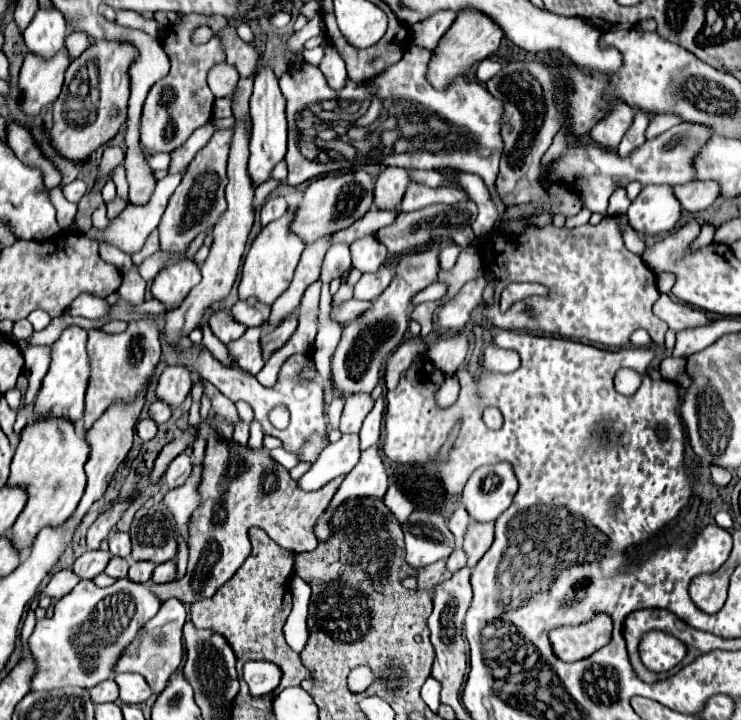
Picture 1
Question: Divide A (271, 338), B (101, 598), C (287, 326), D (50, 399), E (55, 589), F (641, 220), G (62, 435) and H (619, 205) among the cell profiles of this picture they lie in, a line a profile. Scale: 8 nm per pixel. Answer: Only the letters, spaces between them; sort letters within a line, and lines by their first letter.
A C
B
D
E
F
G
H

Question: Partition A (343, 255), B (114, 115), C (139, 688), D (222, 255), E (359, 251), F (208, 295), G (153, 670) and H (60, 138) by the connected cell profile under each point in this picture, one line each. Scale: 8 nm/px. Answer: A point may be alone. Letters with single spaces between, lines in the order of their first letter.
A
B H
C
D F
E
G

